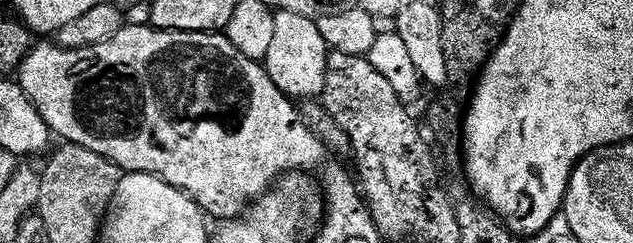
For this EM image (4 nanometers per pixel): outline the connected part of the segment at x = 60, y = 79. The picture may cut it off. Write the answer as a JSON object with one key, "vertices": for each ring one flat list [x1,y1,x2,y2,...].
{"vertices":[[150,24,144,26,124,25,109,40,96,46,80,50,66,50,51,40,34,47,19,65,17,85,23,89,24,96,34,104,37,112,51,127,52,135,63,137,64,143,73,146,84,146,89,152,97,152,97,156,105,156,120,171,128,174,152,174,168,182,173,188,184,190,199,205,204,215,215,217,215,220,238,218,248,205,266,193,269,187,280,177,281,172,306,171,315,169,329,158,329,151,322,140,303,123,300,107,292,99,273,84,267,75,266,65,249,60,249,56,241,56,237,48,228,40,226,33,194,34,193,32,173,32,172,30,156,30]]}

